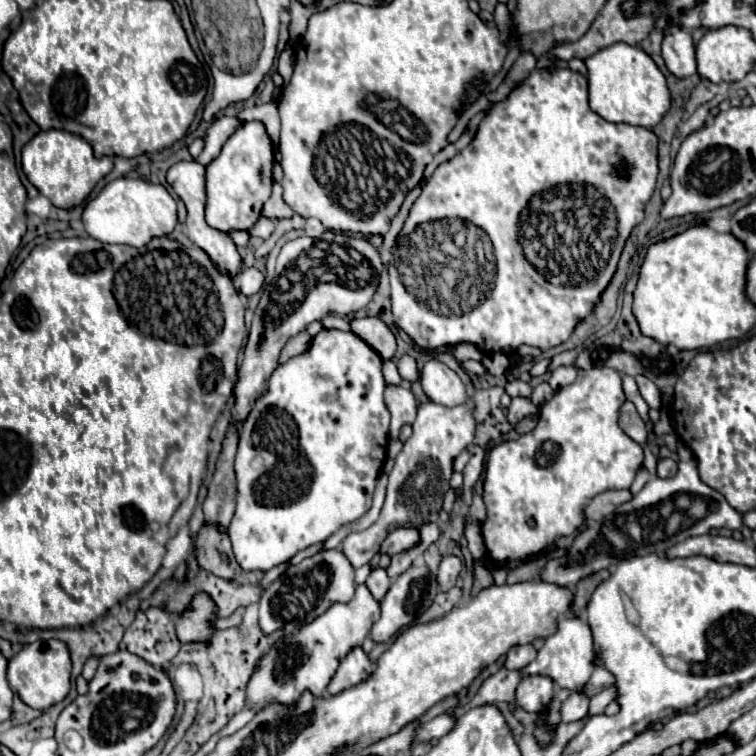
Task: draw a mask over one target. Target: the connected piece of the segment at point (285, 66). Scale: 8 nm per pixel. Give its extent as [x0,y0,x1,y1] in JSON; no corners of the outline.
[278,50,294,94]

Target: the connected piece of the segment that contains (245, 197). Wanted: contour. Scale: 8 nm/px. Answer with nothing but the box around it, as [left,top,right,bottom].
[206,122,274,232]

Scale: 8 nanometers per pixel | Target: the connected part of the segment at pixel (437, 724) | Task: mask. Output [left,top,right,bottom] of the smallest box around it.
[414,714,456,744]

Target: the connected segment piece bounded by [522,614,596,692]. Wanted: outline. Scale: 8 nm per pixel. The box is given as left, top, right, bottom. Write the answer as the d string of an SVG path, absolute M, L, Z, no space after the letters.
M566 614L558 622L558 632L544 640L544 646L538 650L536 660L530 662L522 670L522 674L544 674L544 676L550 676L556 686L580 692L584 688L584 684L588 682L592 670L594 670L594 660L596 660L596 656L592 650L590 626L584 620L580 620L578 616Z

